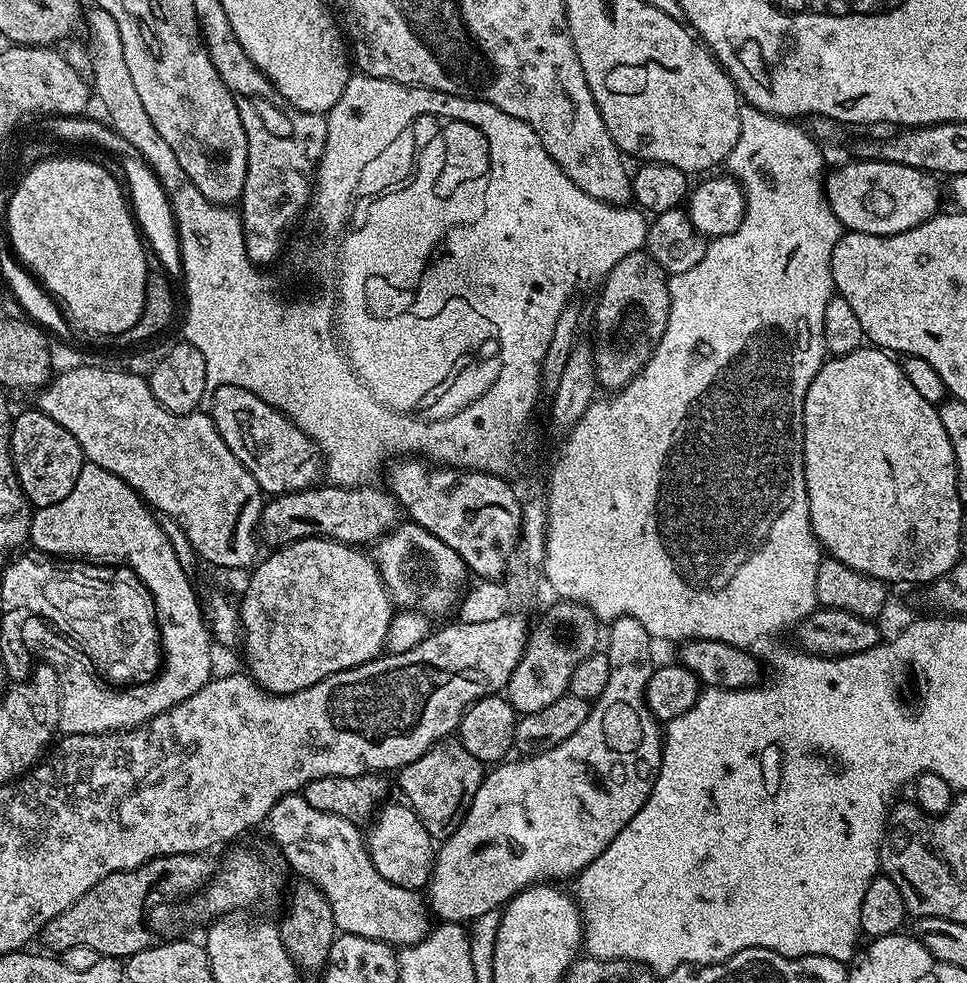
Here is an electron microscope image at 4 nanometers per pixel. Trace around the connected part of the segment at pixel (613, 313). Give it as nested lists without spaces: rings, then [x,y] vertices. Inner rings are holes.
[[[641,250],[626,254],[626,258],[618,262],[618,266],[609,270],[598,291],[600,297],[596,300],[596,344],[594,343],[592,353],[596,363],[596,383],[601,389],[619,390],[626,387],[644,369],[666,330],[672,301],[670,280],[662,266],[647,251]]]

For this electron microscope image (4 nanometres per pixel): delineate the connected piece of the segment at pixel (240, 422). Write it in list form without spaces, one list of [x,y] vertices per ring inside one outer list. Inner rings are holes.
[[[223,382],[217,383],[210,392],[210,415],[218,434],[222,434],[222,442],[230,446],[234,458],[242,462],[246,470],[250,470],[252,477],[258,482],[261,492],[269,497],[285,496],[288,492],[300,492],[303,488],[313,487],[316,480],[322,476],[322,457],[313,440],[304,433],[300,427],[283,412],[273,410],[258,394],[246,390],[242,386],[234,386]]]

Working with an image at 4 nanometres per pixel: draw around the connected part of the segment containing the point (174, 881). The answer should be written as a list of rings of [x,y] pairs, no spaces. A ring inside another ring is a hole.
[[[204,854],[159,856],[137,868],[102,878],[94,887],[86,890],[86,894],[82,894],[74,906],[62,910],[62,914],[46,922],[42,933],[45,946],[53,948],[48,950],[56,954],[70,950],[70,946],[90,946],[90,950],[99,952],[101,956],[127,958],[138,954],[138,950],[149,947],[154,940],[146,919],[152,891],[157,888],[172,896],[184,896],[187,892],[195,893],[203,889],[218,871],[217,865],[212,865],[208,858]]]

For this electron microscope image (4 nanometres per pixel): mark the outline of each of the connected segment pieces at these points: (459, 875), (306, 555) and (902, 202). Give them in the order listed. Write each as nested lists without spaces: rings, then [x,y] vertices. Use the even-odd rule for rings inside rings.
[[[619,616],[618,619],[611,621],[609,628],[612,629],[609,632],[607,629],[606,632],[606,644],[608,640],[606,651],[610,658],[610,682],[606,682],[606,690],[602,690],[600,697],[589,707],[586,722],[582,722],[582,726],[578,726],[578,730],[574,730],[574,734],[570,734],[570,738],[566,738],[566,742],[554,746],[554,750],[546,750],[537,756],[509,759],[507,762],[495,765],[485,775],[482,786],[478,786],[478,794],[474,794],[474,802],[470,802],[470,810],[464,815],[464,820],[458,826],[458,830],[454,830],[451,838],[439,845],[436,863],[432,865],[432,877],[428,879],[426,889],[426,900],[430,905],[433,917],[441,916],[438,918],[444,922],[471,922],[477,920],[482,914],[503,909],[509,900],[515,898],[517,892],[524,888],[531,888],[533,884],[539,884],[541,881],[564,882],[560,880],[566,879],[567,876],[569,878],[579,876],[582,869],[590,866],[590,862],[594,862],[594,858],[598,858],[598,854],[602,854],[602,850],[606,850],[606,846],[610,846],[610,842],[614,842],[614,838],[618,838],[618,834],[626,826],[626,822],[630,822],[630,818],[634,818],[634,814],[638,814],[638,810],[642,810],[646,798],[650,798],[650,790],[658,778],[660,759],[664,749],[661,725],[644,702],[650,668],[647,668],[636,657],[636,648],[648,648],[654,644],[654,640],[644,629],[642,622],[638,622],[638,618],[633,616]]]
[[[315,536],[269,552],[272,553],[251,569],[252,577],[244,588],[244,597],[238,600],[242,649],[248,659],[246,672],[261,688],[277,696],[306,690],[306,686],[314,686],[314,682],[322,682],[322,678],[330,674],[356,668],[375,660],[385,651],[394,605],[376,562],[367,551]]]
[[[856,158],[853,161],[837,172],[829,171],[826,176],[828,204],[847,231],[893,236],[926,222],[941,211],[940,188],[935,175],[885,160]]]

